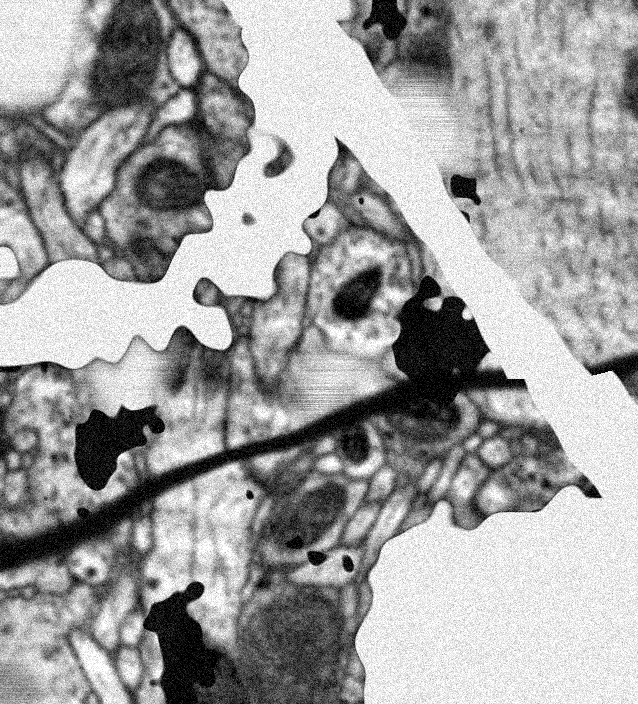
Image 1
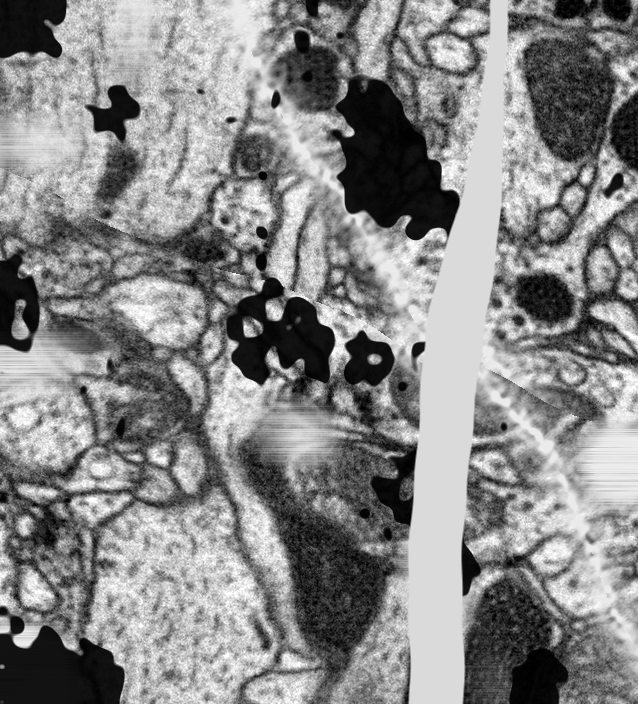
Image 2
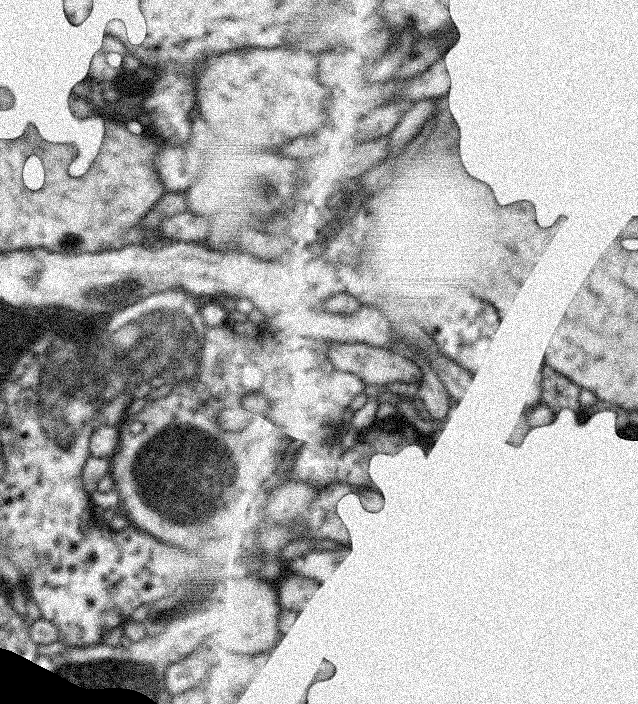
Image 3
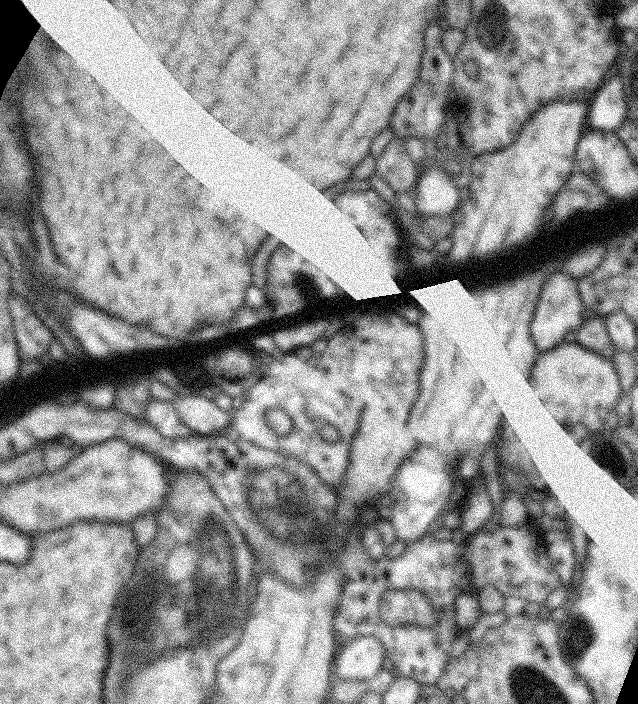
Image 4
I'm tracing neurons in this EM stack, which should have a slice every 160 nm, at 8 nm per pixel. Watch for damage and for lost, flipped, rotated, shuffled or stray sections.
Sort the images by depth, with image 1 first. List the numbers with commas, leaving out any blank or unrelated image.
1, 4, 3, 2

